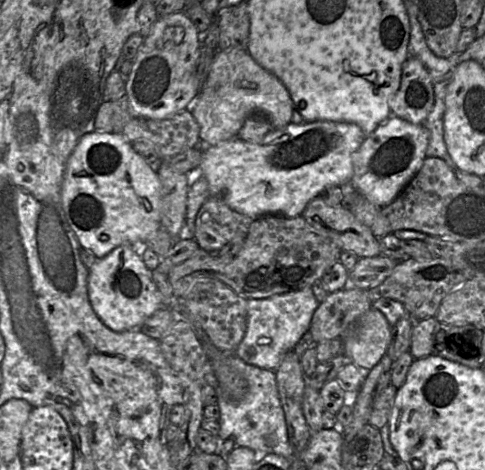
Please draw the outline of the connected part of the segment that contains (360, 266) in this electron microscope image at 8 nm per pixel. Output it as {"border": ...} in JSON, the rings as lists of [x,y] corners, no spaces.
{"border":[[[383,255],[359,258],[349,271],[346,289],[370,290],[380,285],[399,262]]]}

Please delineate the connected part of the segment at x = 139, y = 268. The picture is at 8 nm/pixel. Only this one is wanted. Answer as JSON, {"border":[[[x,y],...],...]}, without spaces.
{"border":[[[120,245],[103,258],[97,258],[88,271],[90,304],[99,319],[112,331],[138,330],[148,317],[164,308],[164,297],[151,279],[151,271],[145,266],[141,254],[131,245]]]}

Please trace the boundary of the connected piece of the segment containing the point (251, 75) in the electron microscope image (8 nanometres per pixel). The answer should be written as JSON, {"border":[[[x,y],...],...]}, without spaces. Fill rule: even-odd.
{"border":[[[242,47],[218,49],[205,84],[191,107],[191,112],[199,125],[199,146],[214,146],[236,137],[245,120],[255,113],[266,116],[273,129],[281,129],[291,122],[293,110],[293,101],[283,83],[273,73],[259,65],[248,50]]]}

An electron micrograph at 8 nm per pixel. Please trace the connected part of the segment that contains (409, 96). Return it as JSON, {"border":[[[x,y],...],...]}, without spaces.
{"border":[[[409,57],[403,64],[400,87],[389,98],[391,116],[424,124],[434,105],[434,83],[424,64]]]}

